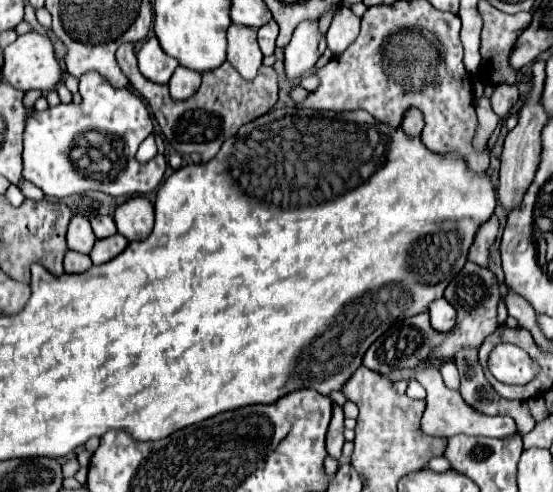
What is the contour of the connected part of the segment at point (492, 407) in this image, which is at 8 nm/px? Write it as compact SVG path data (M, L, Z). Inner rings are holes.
M463 348L459 356L453 360L457 364L459 376L461 376L461 396L463 400L477 412L489 414L489 416L499 416L499 414L509 414L517 422L519 434L531 432L535 428L535 420L531 420L531 412L527 402L519 400L503 400L487 382L483 368L477 360L477 348Z

